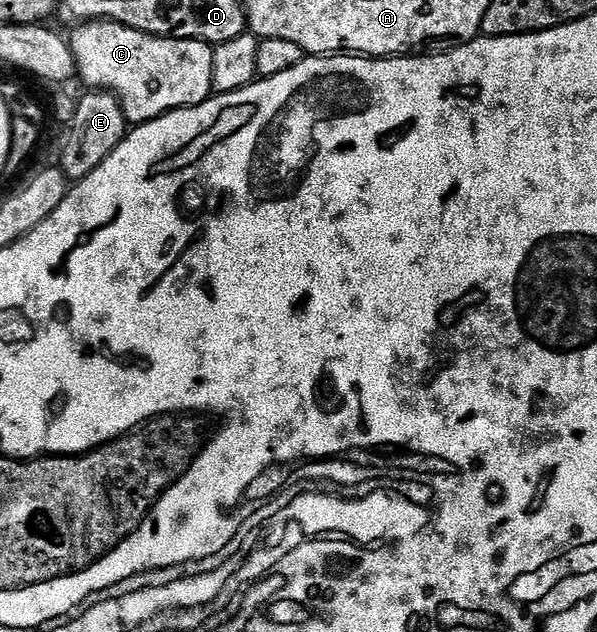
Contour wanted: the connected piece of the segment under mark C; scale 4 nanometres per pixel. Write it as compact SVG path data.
M97 19L94 23L83 23L72 28L73 35L68 36L69 48L73 51L73 56L77 62L77 75L86 84L89 89L100 89L103 91L112 91L117 99L123 105L125 118L130 124L140 125L142 123L150 123L153 119L158 119L161 115L165 115L168 111L177 111L181 107L198 107L202 101L210 98L214 94L213 90L213 47L204 43L201 39L168 39L167 37L155 37L143 33L139 29L131 29L127 25L119 25L112 23L106 19Z

